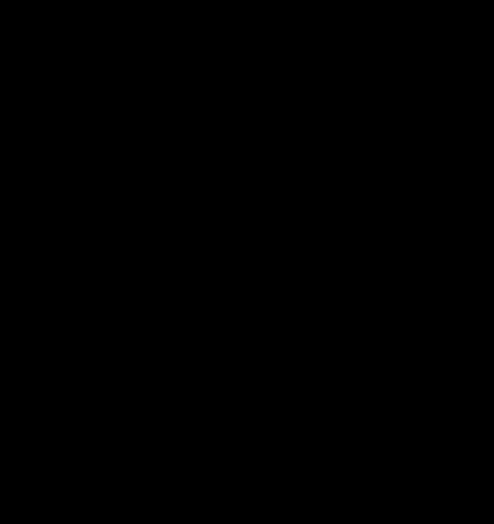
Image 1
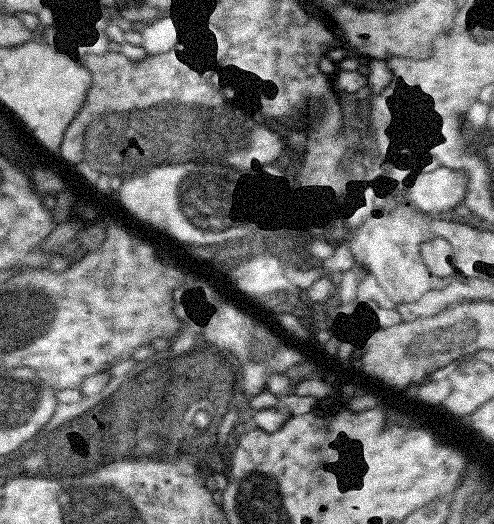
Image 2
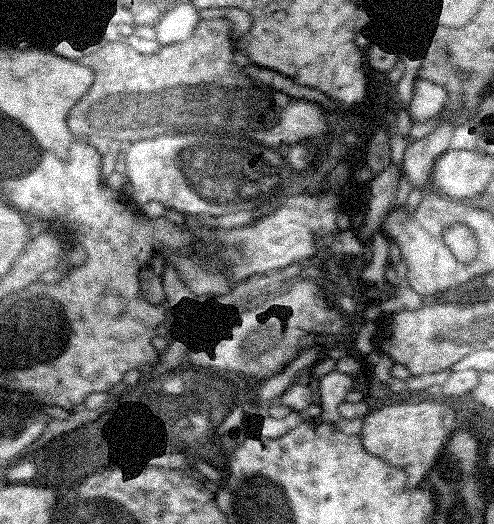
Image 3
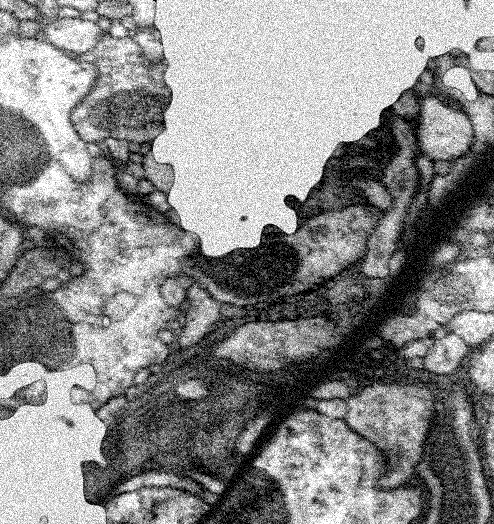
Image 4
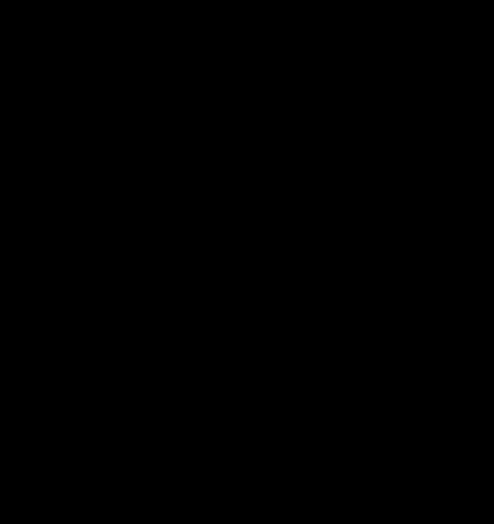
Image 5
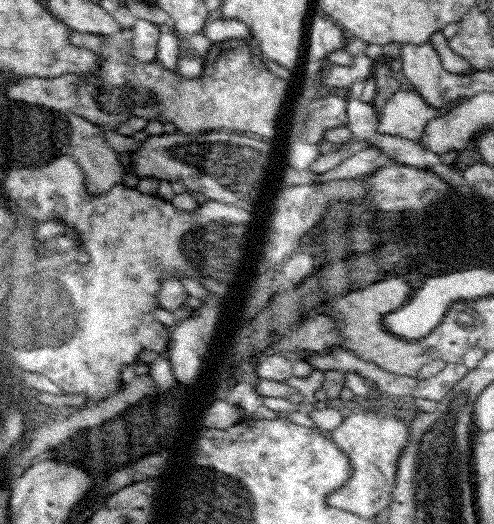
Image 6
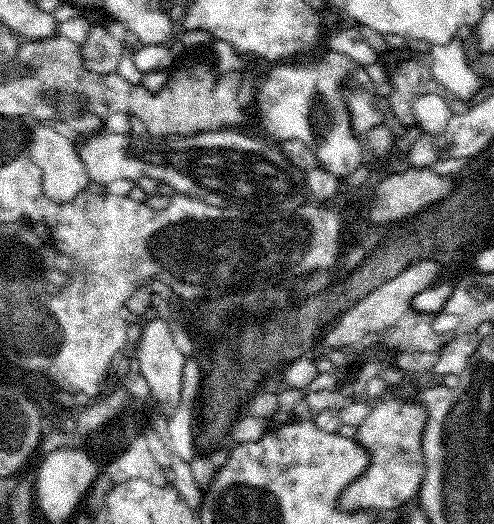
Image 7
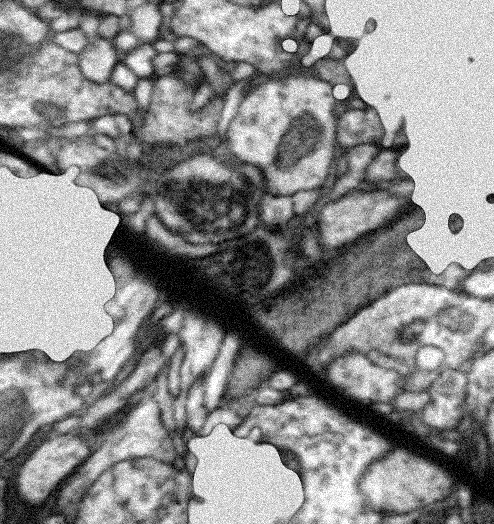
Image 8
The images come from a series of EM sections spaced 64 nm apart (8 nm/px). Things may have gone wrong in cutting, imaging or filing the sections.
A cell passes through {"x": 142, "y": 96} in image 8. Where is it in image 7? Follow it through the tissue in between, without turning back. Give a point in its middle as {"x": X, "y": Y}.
{"x": 156, "y": 79}

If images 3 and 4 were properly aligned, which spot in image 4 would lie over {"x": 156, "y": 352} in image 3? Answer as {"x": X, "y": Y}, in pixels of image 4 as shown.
{"x": 166, "y": 351}

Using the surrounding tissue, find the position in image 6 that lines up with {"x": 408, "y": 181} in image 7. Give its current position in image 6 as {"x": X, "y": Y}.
{"x": 377, "y": 180}

